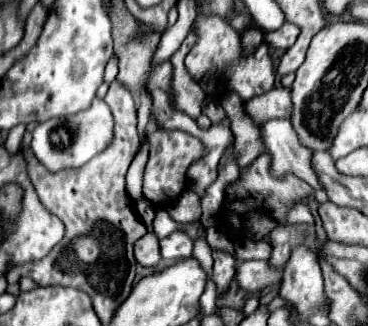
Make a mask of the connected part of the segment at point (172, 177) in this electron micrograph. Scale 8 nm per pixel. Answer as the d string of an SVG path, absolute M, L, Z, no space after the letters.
M149 125L145 139L149 143L149 161L143 175L143 197L149 199L153 205L163 205L167 200L178 199L185 189L187 167L203 155L201 141L185 131L161 131L155 129L155 125Z

